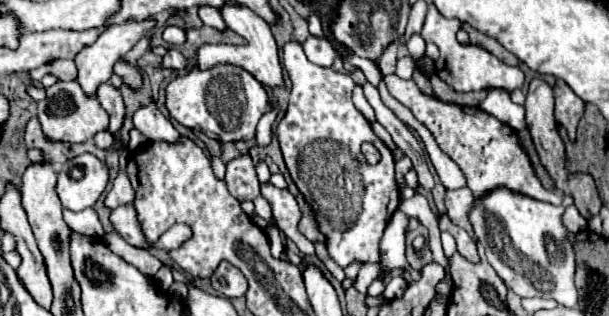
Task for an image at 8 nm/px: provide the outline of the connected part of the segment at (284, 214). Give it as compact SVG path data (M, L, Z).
M260 183L260 191L262 197L272 205L272 213L280 231L284 231L284 235L296 243L302 255L314 255L314 245L296 227L300 221L300 207L294 195L288 189L274 187L272 183Z

